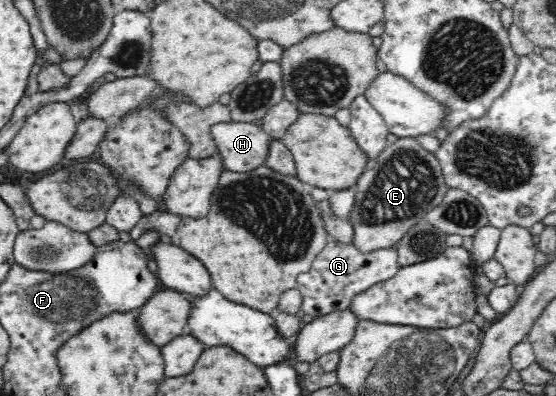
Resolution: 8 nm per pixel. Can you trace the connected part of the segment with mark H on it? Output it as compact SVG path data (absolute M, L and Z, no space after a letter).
M230 121L216 123L209 131L225 171L246 173L264 165L272 138L261 126Z

